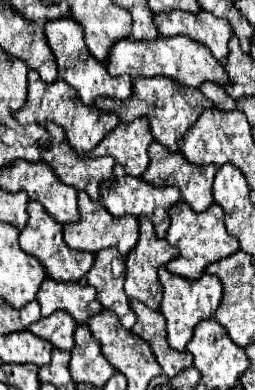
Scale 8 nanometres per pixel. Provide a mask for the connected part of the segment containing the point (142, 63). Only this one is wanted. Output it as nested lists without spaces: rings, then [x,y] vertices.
[[[161,36],[151,42],[137,42],[133,38],[119,40],[109,54],[107,70],[113,76],[129,74],[131,78],[167,76],[167,78],[173,78],[175,82],[179,82],[183,86],[191,86],[191,88],[199,88],[203,82],[217,82],[219,86],[229,84],[223,64],[213,58],[209,48],[191,38],[185,38],[185,36],[171,36],[171,38]]]

